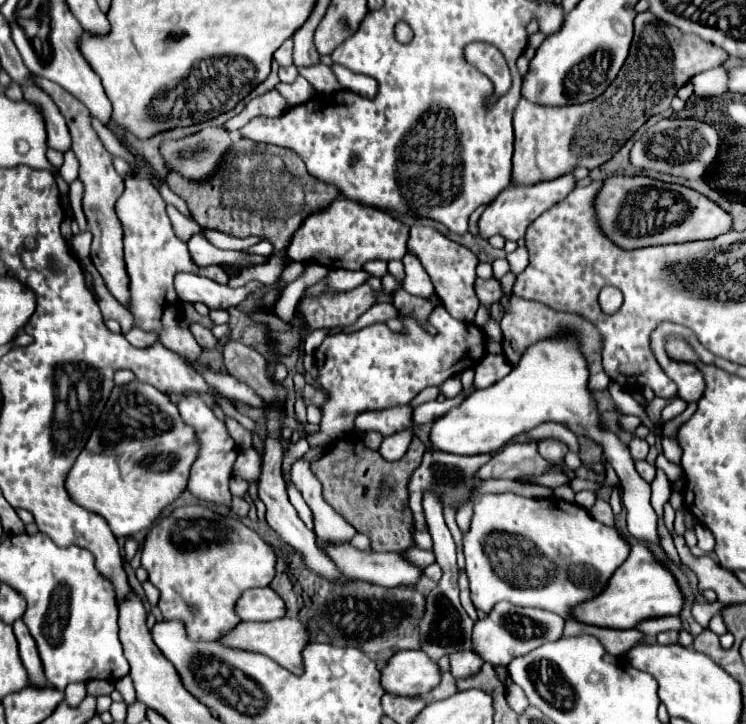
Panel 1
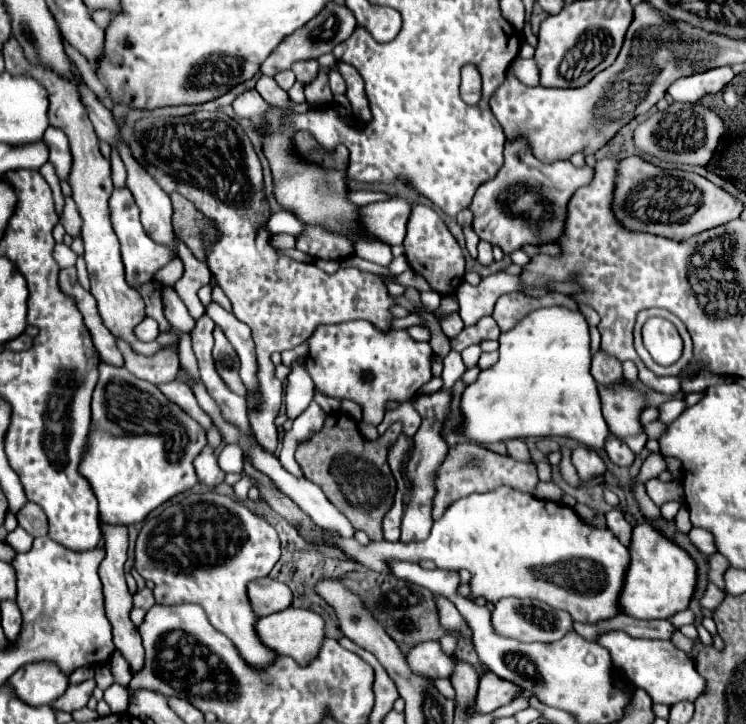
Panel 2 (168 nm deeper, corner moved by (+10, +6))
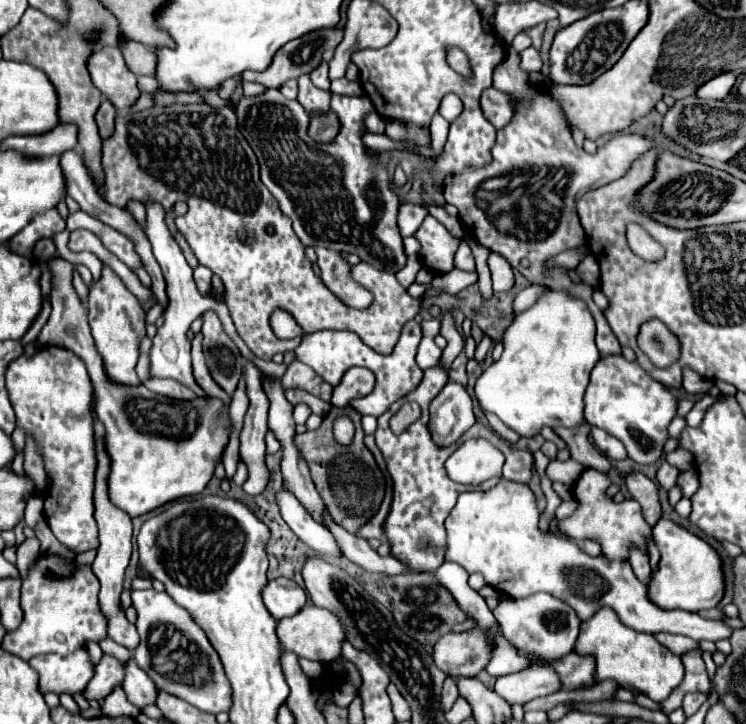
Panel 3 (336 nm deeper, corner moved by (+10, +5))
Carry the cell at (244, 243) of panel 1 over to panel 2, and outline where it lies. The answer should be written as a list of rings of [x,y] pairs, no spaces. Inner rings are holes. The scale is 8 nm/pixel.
[[[287,211],[273,213],[266,224],[271,234],[287,233],[294,237],[303,232],[303,224]]]

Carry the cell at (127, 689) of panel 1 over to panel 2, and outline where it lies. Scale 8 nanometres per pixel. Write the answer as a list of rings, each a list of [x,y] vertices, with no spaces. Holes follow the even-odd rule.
[[[114,652],[112,658],[110,658],[110,672],[112,672],[112,676],[114,676],[114,682],[118,682],[118,684],[122,684],[122,686],[128,686],[128,682],[132,680],[128,662],[124,662],[124,658],[118,656],[116,652]]]

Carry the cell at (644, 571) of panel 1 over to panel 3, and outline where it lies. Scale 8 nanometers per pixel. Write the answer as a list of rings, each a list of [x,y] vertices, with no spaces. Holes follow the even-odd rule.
[[[660,519],[652,529],[656,547],[660,549],[660,567],[652,575],[648,585],[648,595],[652,603],[662,609],[684,609],[684,611],[702,611],[716,607],[724,597],[724,571],[722,559],[714,547],[704,539],[690,533],[670,519]]]

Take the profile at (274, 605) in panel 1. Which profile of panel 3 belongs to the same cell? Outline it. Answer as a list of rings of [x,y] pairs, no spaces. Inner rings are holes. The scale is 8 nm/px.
[[[286,577],[268,581],[266,589],[262,591],[262,597],[264,597],[266,609],[272,613],[276,621],[296,615],[308,601],[306,591]]]

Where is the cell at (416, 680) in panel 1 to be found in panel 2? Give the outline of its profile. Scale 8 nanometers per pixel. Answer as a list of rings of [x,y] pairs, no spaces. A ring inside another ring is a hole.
[[[434,640],[420,642],[420,644],[412,646],[406,652],[406,662],[414,674],[428,678],[428,680],[448,678],[450,670],[454,668],[452,656],[446,656],[440,650],[440,644]]]

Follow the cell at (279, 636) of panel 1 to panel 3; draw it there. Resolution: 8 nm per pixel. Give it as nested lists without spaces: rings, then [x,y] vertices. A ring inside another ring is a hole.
[[[308,605],[294,617],[282,619],[276,631],[282,647],[294,651],[298,657],[306,657],[310,661],[320,661],[320,663],[332,663],[336,657],[340,657],[342,643],[346,641],[346,633],[342,631],[338,617],[334,617],[328,609],[316,605]]]

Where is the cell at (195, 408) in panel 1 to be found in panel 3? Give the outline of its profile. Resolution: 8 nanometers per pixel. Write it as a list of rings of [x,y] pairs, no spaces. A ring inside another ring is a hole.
[[[146,379],[144,385],[150,387],[150,391],[172,397],[172,399],[194,399],[194,395],[196,395],[190,387],[186,387],[174,379]]]

